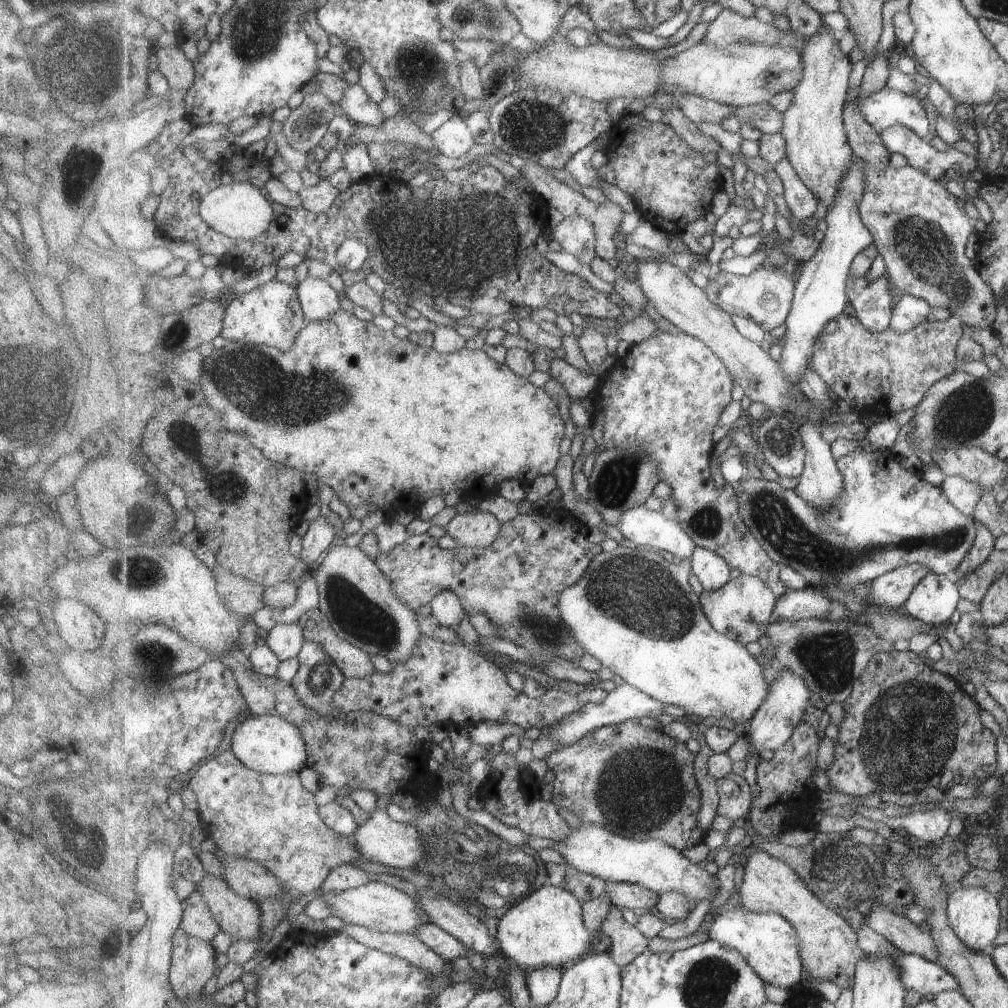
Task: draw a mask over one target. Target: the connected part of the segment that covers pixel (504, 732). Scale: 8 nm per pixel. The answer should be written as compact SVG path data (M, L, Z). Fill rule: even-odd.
M481 722L475 727L469 730L468 738L470 745L483 744L487 748L493 746L493 744L499 744L503 742L509 736L517 736L525 738L525 731L527 728L519 726L519 724L513 724L513 722Z

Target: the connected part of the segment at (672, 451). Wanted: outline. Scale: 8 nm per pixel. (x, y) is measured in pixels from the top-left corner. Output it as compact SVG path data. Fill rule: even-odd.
M659 328L657 335L649 340L633 344L624 358L617 360L613 367L601 377L596 392L591 392L594 403L593 413L603 418L603 442L609 450L631 450L645 448L649 458L659 466L659 478L671 487L671 500L677 505L679 521L685 532L693 537L697 547L707 548L725 558L731 568L737 568L743 575L761 578L773 590L776 598L789 592L780 578L780 564L763 548L760 540L745 524L737 500L735 485L725 484L717 488L711 476L711 457L715 448L713 432L719 427L719 417L733 396L734 376L725 362L709 348L705 341L685 334L671 334Z

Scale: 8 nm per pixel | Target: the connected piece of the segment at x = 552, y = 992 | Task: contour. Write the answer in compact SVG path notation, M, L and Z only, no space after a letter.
M543 966L526 973L527 986L534 1007L549 1006L555 1002L560 991L563 973L561 969L553 966Z

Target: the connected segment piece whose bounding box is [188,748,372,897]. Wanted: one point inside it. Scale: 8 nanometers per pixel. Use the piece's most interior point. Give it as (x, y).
(273, 820)

